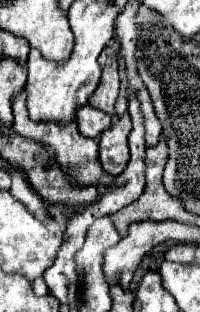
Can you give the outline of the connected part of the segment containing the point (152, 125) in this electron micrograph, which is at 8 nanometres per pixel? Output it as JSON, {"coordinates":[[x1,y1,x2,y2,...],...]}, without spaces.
{"coordinates":[[140,88,138,100,140,100,142,114,144,114,144,122,146,122,146,148,152,148,152,146,156,146,158,140,160,140,162,126,160,126,156,114,154,114,154,106,152,106,152,102,150,102,150,96,148,96,148,90,146,90,146,88]]}

